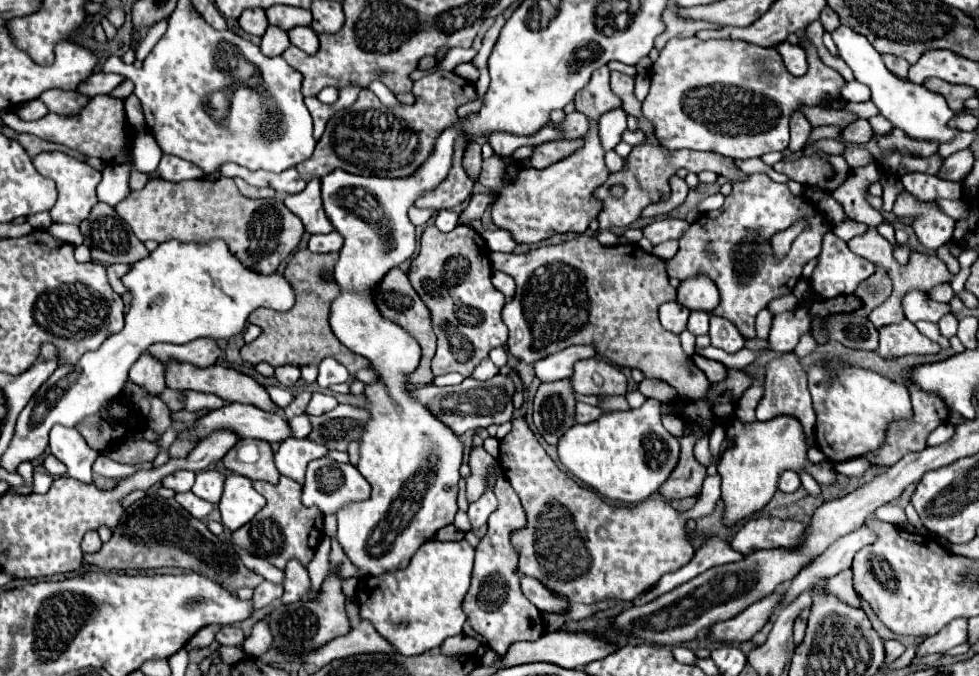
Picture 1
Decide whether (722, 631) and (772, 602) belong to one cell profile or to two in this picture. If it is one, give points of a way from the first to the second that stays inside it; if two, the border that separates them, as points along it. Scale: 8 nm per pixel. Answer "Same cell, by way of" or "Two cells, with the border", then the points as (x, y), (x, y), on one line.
Same cell, by way of (730, 624)

